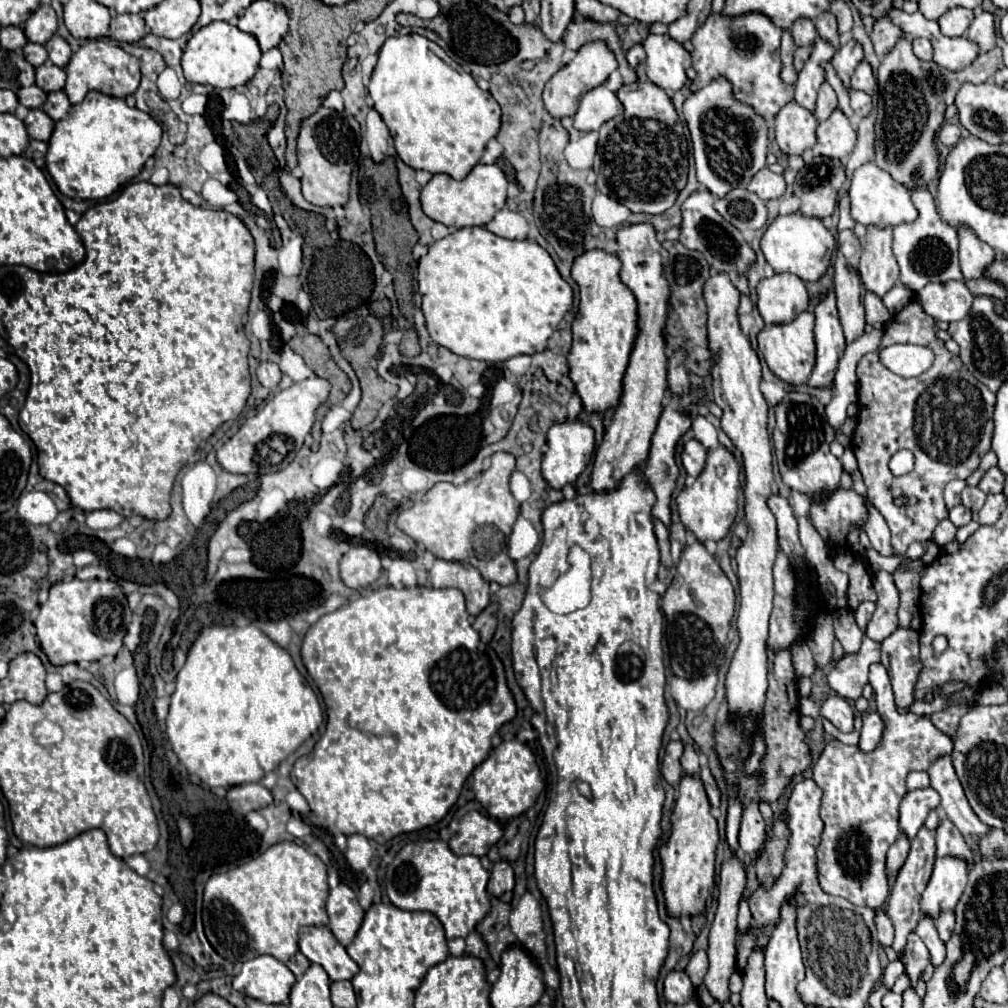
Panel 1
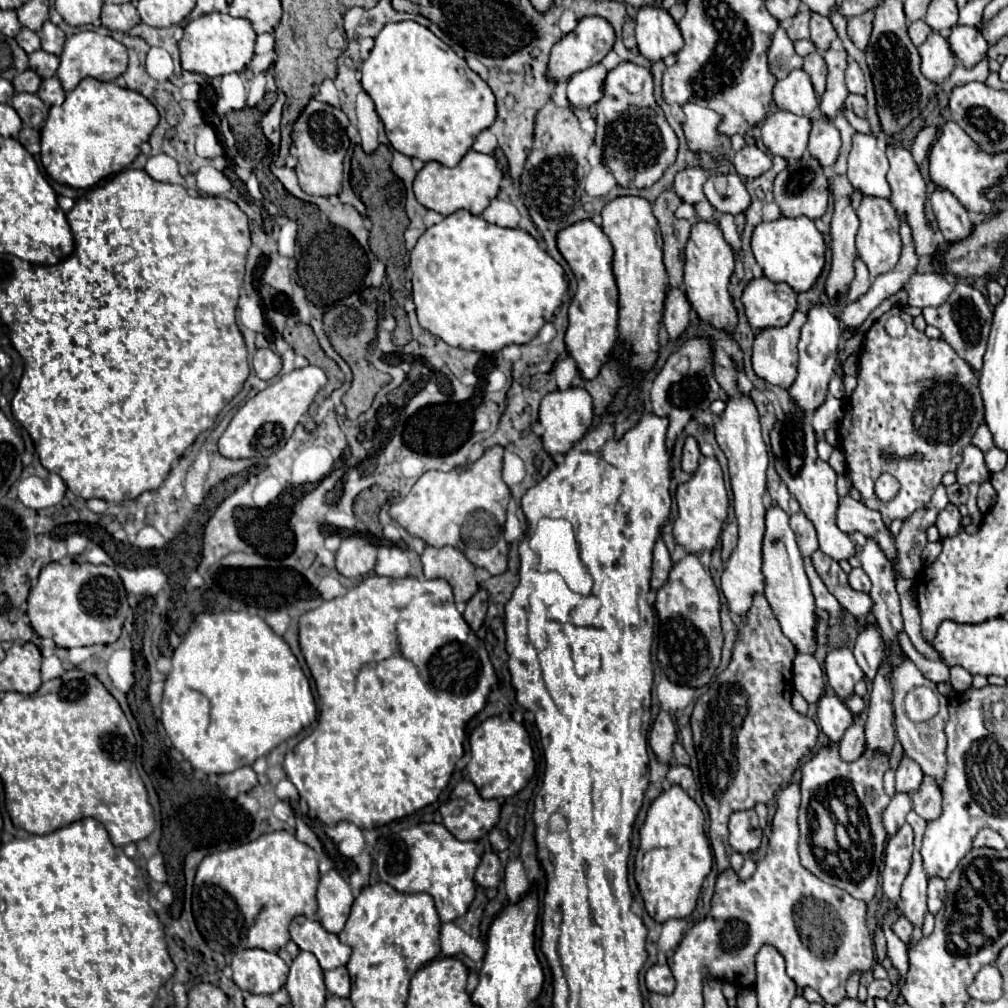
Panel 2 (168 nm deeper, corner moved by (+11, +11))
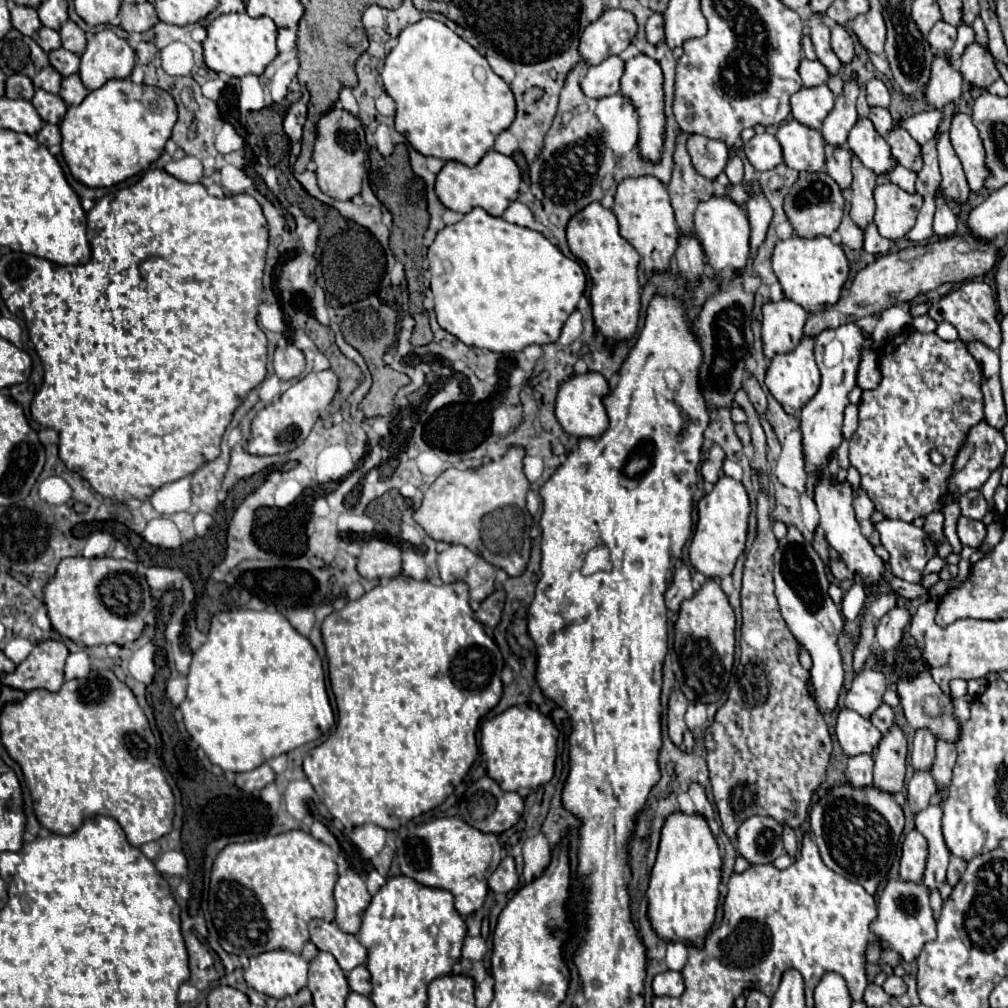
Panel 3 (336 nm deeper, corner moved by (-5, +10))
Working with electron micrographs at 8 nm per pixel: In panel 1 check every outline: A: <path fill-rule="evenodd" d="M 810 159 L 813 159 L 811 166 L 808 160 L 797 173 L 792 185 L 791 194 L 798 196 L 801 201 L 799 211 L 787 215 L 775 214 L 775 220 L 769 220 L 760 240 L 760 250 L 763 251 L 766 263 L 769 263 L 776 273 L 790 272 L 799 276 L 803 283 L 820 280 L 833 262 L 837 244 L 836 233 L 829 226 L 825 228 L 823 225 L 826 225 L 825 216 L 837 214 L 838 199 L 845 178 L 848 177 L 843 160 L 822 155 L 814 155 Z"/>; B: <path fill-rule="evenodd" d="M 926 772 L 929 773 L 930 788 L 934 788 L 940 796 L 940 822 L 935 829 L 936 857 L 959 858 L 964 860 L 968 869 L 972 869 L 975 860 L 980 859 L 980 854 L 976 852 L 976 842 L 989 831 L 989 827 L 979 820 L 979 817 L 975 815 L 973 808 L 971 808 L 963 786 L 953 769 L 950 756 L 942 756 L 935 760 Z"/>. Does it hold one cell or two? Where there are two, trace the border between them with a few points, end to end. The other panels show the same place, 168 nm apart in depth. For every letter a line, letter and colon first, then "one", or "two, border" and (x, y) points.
A: two, border (799, 211), (807, 215), (815, 215), (824, 221)
B: two, border (941, 814), (958, 829), (975, 859)

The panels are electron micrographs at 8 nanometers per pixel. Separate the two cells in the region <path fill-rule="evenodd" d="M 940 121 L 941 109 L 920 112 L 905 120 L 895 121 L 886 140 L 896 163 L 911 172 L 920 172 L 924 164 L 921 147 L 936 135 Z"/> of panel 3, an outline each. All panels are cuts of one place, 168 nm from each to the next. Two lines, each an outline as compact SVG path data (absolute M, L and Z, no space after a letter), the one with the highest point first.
M933 109L929 112L920 112L905 120L895 121L893 129L907 130L908 134L922 147L936 135L940 121L942 121L941 109Z
M891 129L886 140L892 148L892 154L897 164L911 172L918 173L923 168L922 149L920 144L904 129Z

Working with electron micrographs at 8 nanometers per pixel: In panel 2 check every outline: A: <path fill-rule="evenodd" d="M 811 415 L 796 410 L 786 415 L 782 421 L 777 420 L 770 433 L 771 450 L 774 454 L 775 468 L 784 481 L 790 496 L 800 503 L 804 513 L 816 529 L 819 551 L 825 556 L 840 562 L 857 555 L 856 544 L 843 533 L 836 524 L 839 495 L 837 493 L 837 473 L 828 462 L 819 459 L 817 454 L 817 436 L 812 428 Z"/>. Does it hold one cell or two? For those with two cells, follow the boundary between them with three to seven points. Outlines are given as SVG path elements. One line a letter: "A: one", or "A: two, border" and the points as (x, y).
A: one

